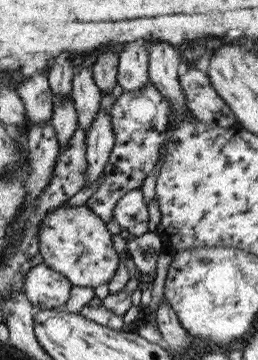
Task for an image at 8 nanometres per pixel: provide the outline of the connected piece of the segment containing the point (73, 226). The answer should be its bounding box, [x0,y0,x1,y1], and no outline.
[37,203,119,289]

